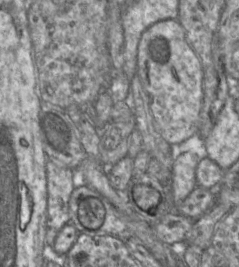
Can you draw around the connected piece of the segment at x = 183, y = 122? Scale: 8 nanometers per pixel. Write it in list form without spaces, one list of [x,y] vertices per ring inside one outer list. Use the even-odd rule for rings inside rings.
[[[177,19],[157,22],[143,32],[138,45],[137,74],[149,96],[157,129],[170,145],[180,144],[198,133],[203,101],[203,69]]]

